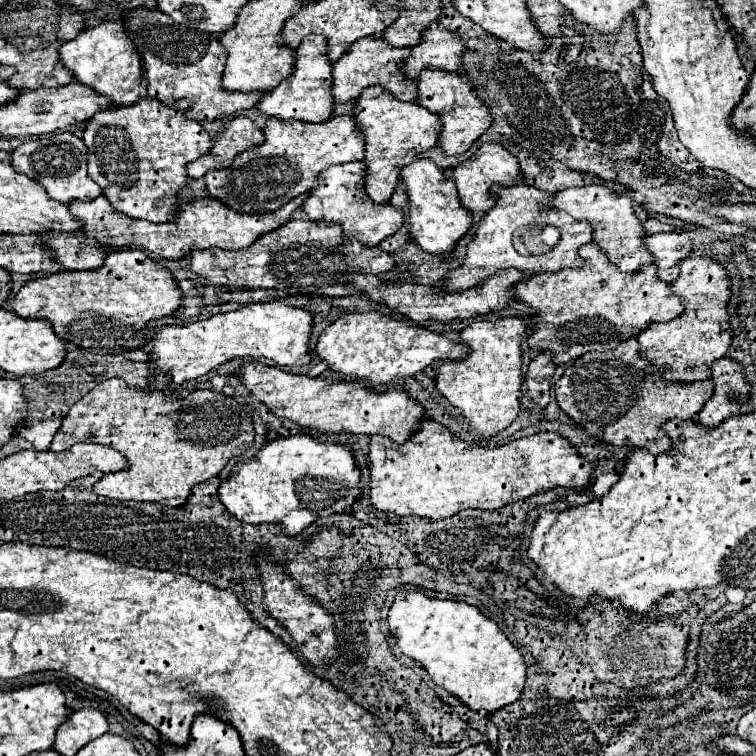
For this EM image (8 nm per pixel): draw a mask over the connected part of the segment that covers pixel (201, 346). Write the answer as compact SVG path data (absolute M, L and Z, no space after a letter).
M250 303L230 313L218 313L202 321L188 325L164 325L148 343L148 355L152 357L150 371L170 373L172 381L181 385L186 379L200 377L220 363L236 357L266 357L276 365L306 365L308 339L312 327L312 313L274 303Z

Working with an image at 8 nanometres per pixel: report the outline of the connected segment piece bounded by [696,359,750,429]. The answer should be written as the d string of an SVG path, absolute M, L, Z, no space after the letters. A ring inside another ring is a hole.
M718 359L712 363L712 375L714 393L696 415L696 423L710 429L738 413L750 395L750 385L744 381L744 369L736 361Z

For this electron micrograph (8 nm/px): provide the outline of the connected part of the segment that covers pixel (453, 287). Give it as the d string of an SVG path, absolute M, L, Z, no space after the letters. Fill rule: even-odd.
M526 183L500 187L500 191L492 189L492 195L496 195L496 205L478 223L474 239L466 245L466 257L462 265L450 269L438 287L444 287L444 291L464 291L464 287L472 287L480 279L486 279L500 269L518 269L526 275L534 275L562 271L568 267L582 267L584 261L578 257L578 249L592 241L592 225L580 223L564 211L538 211L540 199L544 199L544 191ZM546 225L552 225L560 231L556 245L544 243L542 229Z

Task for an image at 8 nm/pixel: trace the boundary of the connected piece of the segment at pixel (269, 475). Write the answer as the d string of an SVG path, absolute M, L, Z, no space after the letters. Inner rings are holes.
M290 435L268 441L252 459L236 463L230 477L220 483L218 499L242 523L282 523L286 535L298 535L318 517L350 513L360 495L358 479L360 469L346 445L320 443L310 435Z

